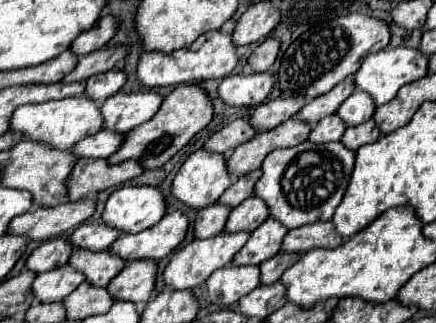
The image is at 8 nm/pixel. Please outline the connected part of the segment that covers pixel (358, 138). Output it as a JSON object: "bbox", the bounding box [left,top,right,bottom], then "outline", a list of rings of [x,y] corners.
{"bbox":[342,120,382,150],"outline":[[[368,120],[368,122],[364,122],[364,124],[358,124],[358,126],[348,128],[346,134],[344,134],[344,138],[342,138],[342,142],[344,142],[344,146],[348,146],[350,150],[358,150],[358,148],[364,146],[364,144],[376,142],[380,136],[382,136],[382,132],[380,132],[380,128],[376,126],[376,122],[374,122],[374,120]]]}

